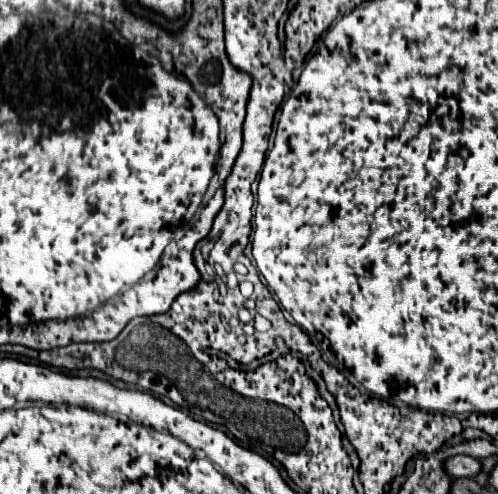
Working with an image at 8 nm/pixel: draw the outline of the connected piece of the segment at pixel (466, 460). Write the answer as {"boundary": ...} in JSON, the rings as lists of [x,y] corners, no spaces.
{"boundary":[[[456,455],[448,459],[448,473],[452,477],[476,477],[482,471],[482,463],[468,455]]]}

